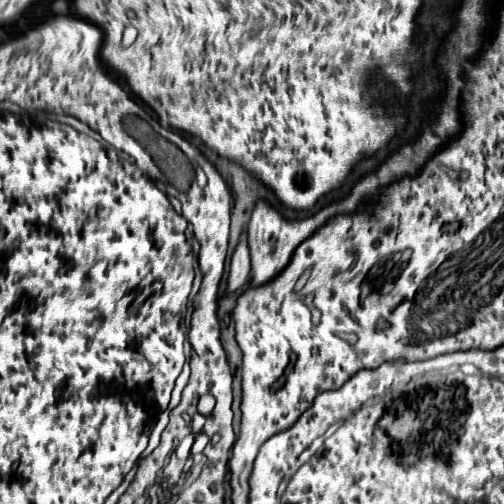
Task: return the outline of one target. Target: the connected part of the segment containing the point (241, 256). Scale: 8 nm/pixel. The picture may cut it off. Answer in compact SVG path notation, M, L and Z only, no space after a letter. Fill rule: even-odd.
M244 229L244 235L240 235L240 243L232 255L232 263L230 263L230 277L228 277L228 291L236 291L240 289L250 275L250 251L248 251L248 241L246 241L248 233Z

